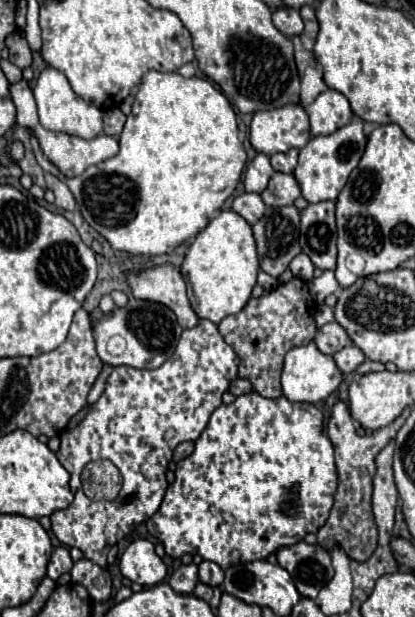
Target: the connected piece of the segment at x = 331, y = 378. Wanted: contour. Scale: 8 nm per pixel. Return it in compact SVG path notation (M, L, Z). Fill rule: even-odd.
M313 342L307 346L291 348L285 356L281 386L283 386L283 396L289 402L311 402L311 404L315 404L319 400L325 400L331 392L337 390L341 380L343 380L343 376L341 376L341 370L337 368L335 360L331 356L319 352Z

